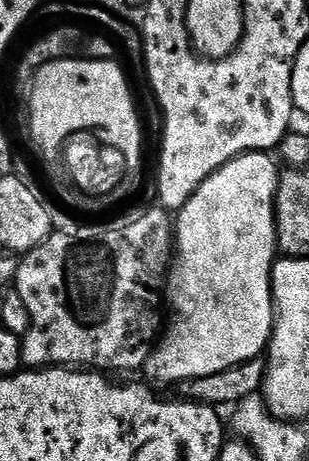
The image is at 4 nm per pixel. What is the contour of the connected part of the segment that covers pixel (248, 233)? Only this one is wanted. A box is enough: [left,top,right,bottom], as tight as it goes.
[141,152,281,386]

